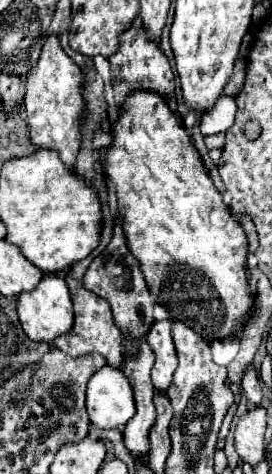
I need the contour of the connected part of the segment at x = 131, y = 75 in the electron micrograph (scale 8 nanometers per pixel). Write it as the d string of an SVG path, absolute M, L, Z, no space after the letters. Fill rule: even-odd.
M135 17L133 25L129 25L129 29L125 29L125 33L121 33L119 49L109 59L109 63L111 63L111 83L113 83L117 105L121 105L121 101L133 89L153 89L153 91L157 91L157 93L161 93L165 97L173 95L173 89L175 89L173 79L175 77L173 77L169 59L163 53L163 49L159 47L159 43L147 37L147 29L145 29L141 17Z

